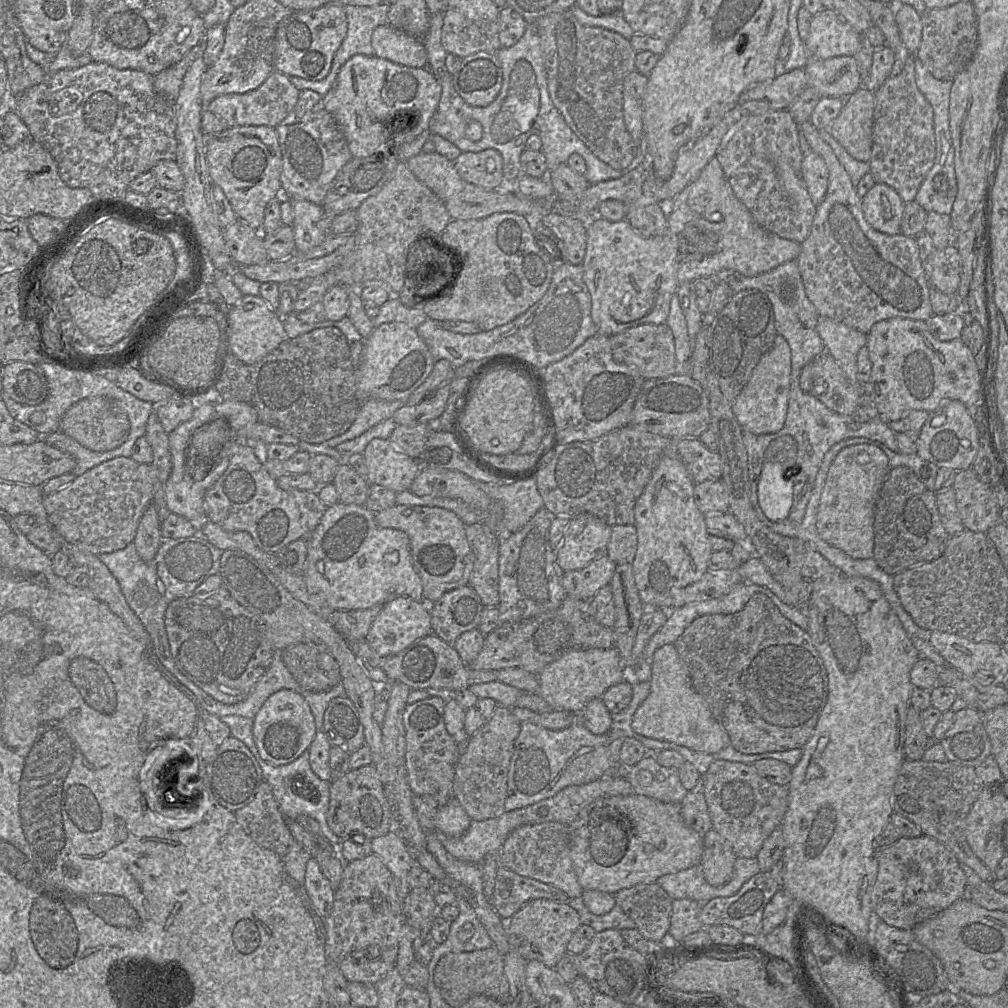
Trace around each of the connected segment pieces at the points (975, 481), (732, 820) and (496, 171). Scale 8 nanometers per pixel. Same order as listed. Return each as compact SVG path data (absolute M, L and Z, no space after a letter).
M971 468L956 473L952 488L965 529L986 533L1001 522L1001 508L992 488L981 482Z
M715 759L702 775L705 799L712 819L713 829L731 845L737 858L755 858L765 840L781 826L789 803L787 786L773 784L759 776L753 764Z
M495 149L462 152L453 163L460 177L468 183L485 189L498 188L502 183L503 159Z

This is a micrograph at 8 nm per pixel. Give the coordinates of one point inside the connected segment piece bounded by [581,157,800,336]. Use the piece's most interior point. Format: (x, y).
(631, 279)

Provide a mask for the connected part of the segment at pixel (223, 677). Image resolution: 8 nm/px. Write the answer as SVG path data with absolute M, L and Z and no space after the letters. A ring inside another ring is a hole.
M223 585L210 595L173 600L165 611L164 622L171 656L178 670L223 704L243 701L266 672L275 653L265 623L240 605Z

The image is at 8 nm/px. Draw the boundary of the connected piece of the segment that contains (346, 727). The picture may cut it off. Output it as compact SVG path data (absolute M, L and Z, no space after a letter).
M347 696L335 697L329 702L322 731L331 747L338 746L349 753L365 744L363 726L353 702Z

